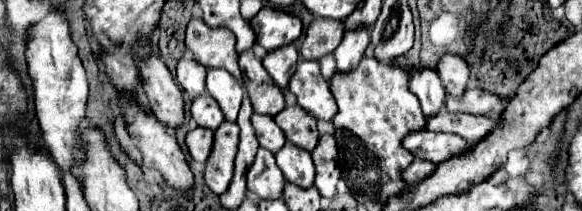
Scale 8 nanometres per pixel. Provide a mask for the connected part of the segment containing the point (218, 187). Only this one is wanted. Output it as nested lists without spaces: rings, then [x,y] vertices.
[[[223,122],[215,130],[215,140],[211,154],[205,162],[205,184],[215,192],[223,194],[229,188],[233,178],[233,162],[237,156],[237,142],[239,142],[239,126],[235,122]]]

